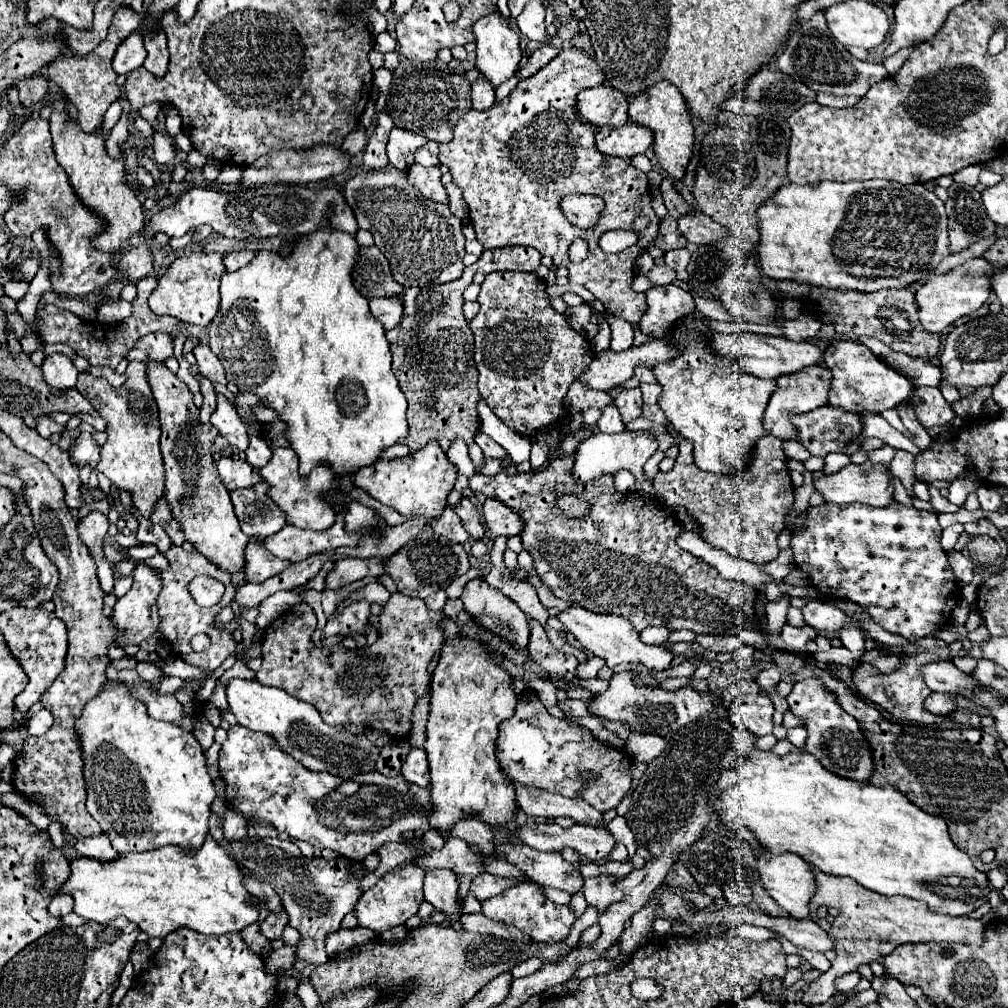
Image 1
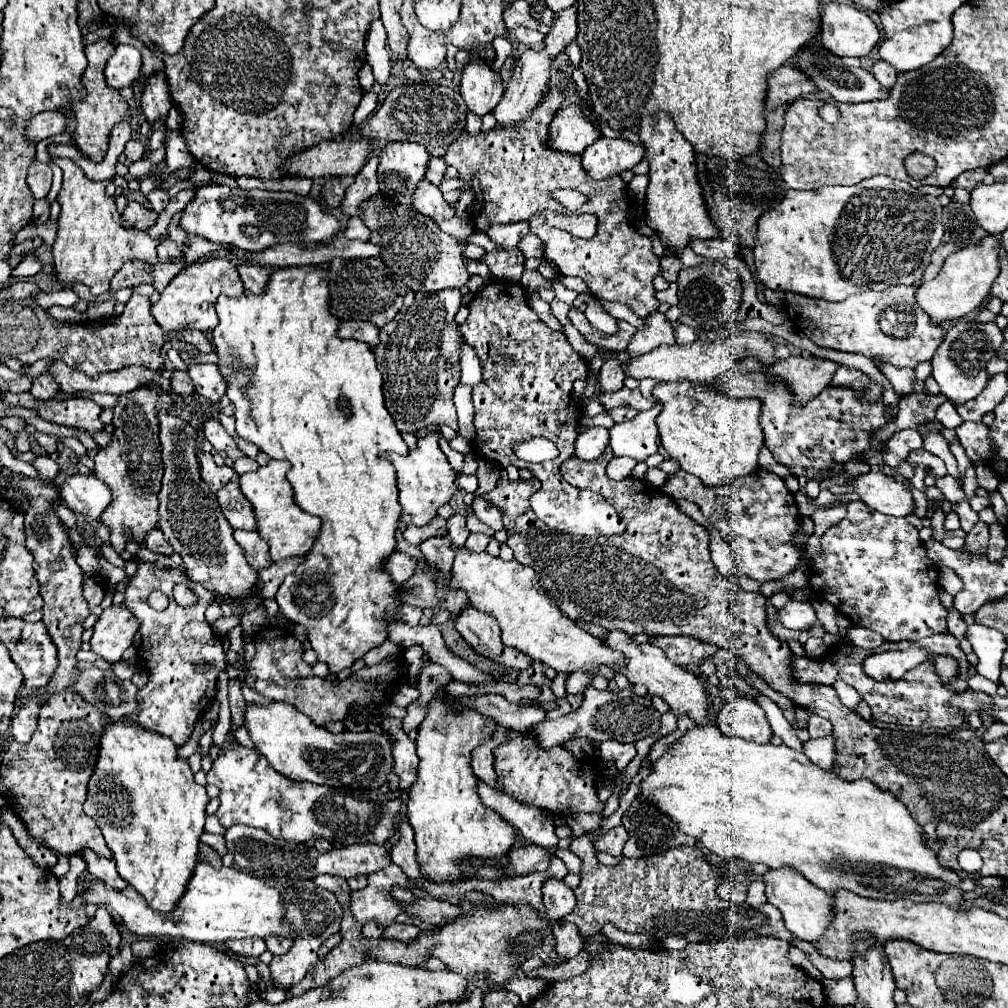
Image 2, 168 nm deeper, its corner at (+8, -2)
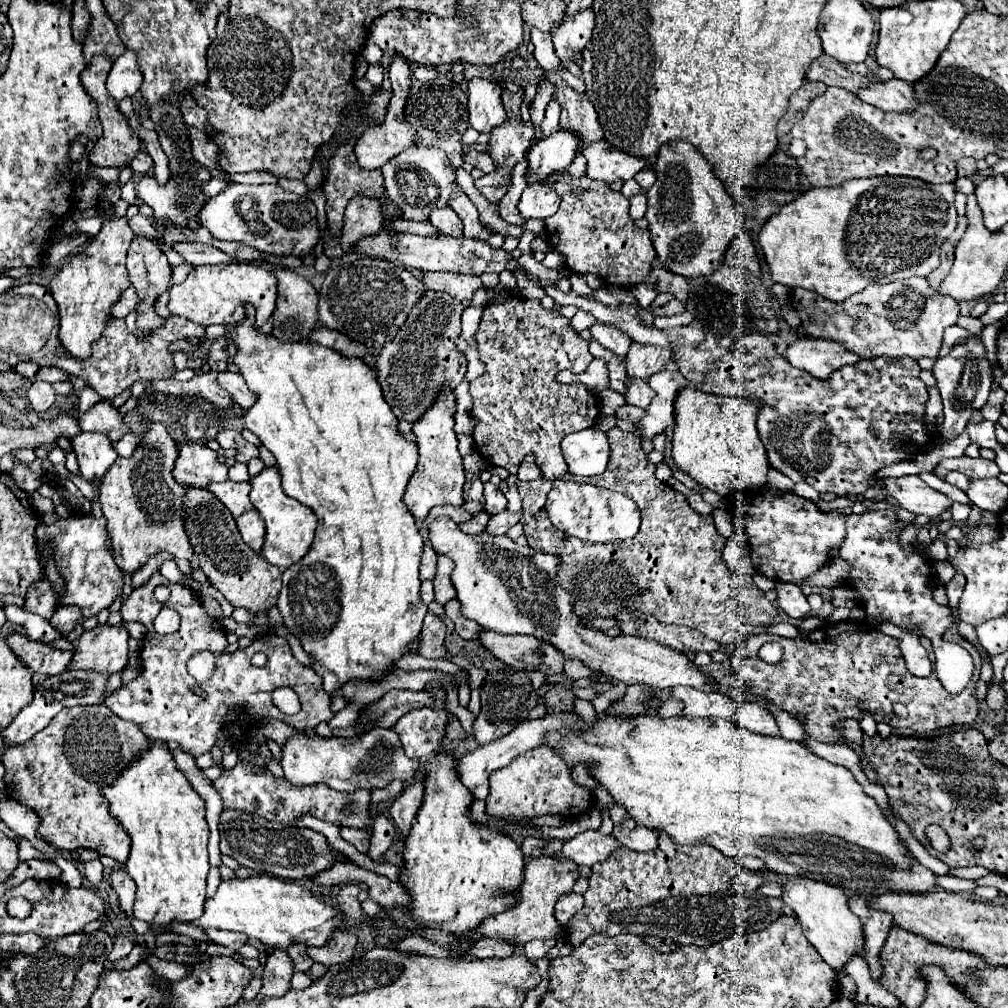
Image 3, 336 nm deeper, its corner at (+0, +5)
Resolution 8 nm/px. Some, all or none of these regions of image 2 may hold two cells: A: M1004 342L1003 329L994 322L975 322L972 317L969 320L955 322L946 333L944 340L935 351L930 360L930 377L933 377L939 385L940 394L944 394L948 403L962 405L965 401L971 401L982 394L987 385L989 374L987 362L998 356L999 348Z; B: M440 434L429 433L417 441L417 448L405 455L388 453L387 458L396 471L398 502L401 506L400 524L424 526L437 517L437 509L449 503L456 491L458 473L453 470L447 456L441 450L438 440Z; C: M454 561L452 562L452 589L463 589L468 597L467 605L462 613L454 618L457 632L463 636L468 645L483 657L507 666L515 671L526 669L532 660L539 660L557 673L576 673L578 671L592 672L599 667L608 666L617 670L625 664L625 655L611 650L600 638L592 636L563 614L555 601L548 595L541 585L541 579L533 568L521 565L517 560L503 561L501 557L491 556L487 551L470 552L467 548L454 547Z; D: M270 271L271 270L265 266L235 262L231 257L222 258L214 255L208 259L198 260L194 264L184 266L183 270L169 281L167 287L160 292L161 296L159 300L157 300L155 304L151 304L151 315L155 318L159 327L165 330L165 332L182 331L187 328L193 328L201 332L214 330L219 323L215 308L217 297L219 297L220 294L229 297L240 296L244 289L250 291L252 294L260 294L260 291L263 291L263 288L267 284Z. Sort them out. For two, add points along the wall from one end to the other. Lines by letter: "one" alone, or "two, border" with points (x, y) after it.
A: one
B: one
C: two, border (468, 603), (495, 619), (505, 644), (523, 651), (532, 659)
D: two, border (235, 262), (235, 271), (244, 288)

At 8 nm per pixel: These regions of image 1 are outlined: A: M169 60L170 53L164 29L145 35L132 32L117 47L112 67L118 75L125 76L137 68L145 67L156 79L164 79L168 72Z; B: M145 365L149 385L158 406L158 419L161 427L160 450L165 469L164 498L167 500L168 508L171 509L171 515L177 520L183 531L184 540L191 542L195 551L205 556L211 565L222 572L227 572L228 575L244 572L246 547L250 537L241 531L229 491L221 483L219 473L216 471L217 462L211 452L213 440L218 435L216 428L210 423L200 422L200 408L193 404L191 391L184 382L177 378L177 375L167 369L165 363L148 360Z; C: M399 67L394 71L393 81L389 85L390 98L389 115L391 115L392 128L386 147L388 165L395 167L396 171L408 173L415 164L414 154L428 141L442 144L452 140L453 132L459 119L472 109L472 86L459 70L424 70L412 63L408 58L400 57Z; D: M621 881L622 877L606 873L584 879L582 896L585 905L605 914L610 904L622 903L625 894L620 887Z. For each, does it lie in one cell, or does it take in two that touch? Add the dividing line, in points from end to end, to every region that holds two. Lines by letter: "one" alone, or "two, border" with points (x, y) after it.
A: two, border (144, 35), (143, 44), (147, 54), (142, 64), (143, 66)
B: one
C: two, border (394, 127), (422, 134), (428, 140)
D: one

